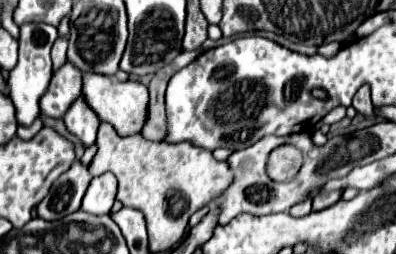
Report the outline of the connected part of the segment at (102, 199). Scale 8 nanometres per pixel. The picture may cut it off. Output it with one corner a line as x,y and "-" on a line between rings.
106,172
102,176
92,178
82,200
82,210
90,214
110,214
114,198
116,198
116,178
110,172

